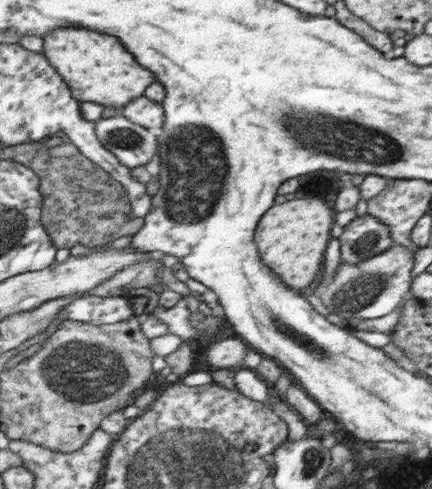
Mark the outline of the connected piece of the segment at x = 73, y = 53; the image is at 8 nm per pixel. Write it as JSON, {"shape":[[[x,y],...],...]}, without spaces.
{"shape":[[[61,28],[51,36],[44,36],[44,56],[71,84],[73,94],[80,101],[97,102],[103,106],[121,108],[145,96],[145,90],[155,82],[155,74],[135,62],[133,54],[115,36],[101,32]]]}

